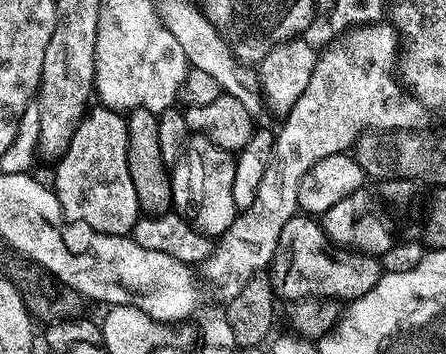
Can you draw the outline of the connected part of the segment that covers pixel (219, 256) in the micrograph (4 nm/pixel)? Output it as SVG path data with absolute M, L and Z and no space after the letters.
M378 22L358 27L352 32L355 33L347 37L342 44L337 44L318 55L315 74L311 74L311 82L307 82L303 98L299 98L299 102L295 102L288 116L280 121L281 129L276 129L273 158L267 170L263 170L263 182L259 182L255 202L251 202L245 212L238 212L229 229L216 241L213 253L205 259L205 276L222 292L222 297L239 294L239 290L243 290L243 286L247 286L251 278L262 275L272 265L275 246L279 246L279 234L283 226L292 216L298 215L299 184L317 162L323 161L323 158L329 155L346 153L354 147L366 130L395 132L428 129L430 109L424 101L418 100L412 91L404 92L401 89L402 81L396 80L396 76L399 76L397 47L400 44L402 47L403 44L398 29L392 23Z

